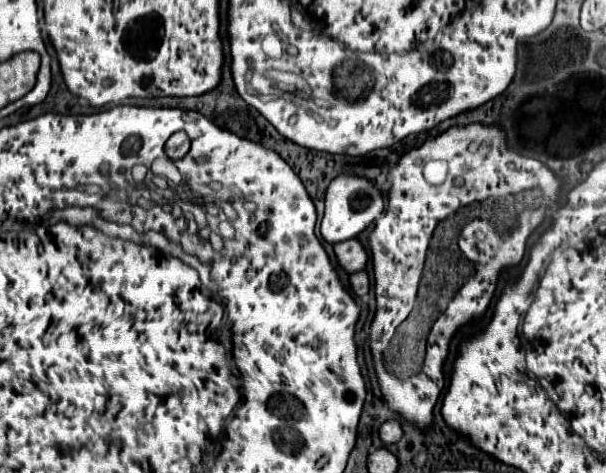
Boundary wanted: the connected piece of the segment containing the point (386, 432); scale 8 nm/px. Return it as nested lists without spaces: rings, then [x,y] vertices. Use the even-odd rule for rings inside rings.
[[[387,420],[379,428],[379,438],[383,444],[393,444],[401,438],[401,424],[397,420]]]

